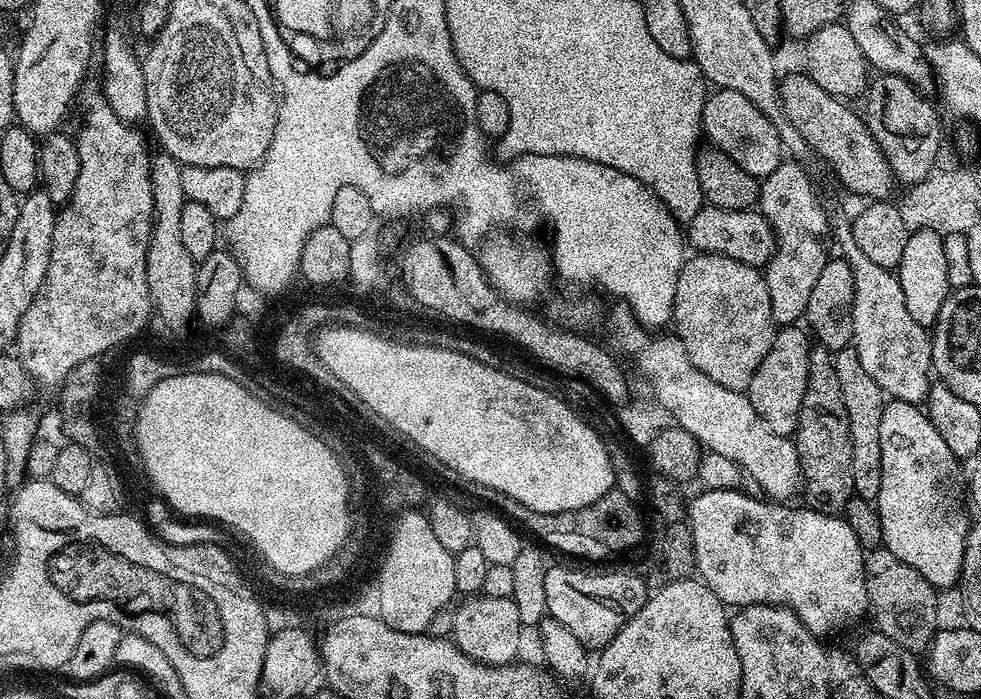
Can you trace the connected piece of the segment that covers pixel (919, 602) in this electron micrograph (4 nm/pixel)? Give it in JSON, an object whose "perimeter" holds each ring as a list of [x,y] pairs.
{"perimeter":[[[883,546],[873,548],[864,558],[864,577],[871,611],[876,611],[878,631],[897,645],[900,650],[923,653],[932,642],[938,628],[920,628],[920,624],[938,624],[940,608],[936,605],[938,590],[914,566],[906,566],[902,558],[890,554]]]}

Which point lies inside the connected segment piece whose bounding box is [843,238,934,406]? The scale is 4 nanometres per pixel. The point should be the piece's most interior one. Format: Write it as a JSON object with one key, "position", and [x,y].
{"position":[897,352]}

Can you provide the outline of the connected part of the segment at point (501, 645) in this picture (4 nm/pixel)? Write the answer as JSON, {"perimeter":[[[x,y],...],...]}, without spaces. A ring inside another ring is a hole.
{"perimeter":[[[478,594],[467,597],[459,607],[454,610],[454,626],[452,640],[468,657],[479,660],[482,664],[500,667],[511,663],[517,656],[520,644],[520,632],[524,625],[518,616],[518,606],[513,598],[490,598]]]}

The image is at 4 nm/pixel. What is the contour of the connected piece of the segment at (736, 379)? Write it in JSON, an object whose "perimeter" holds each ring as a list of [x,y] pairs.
{"perimeter":[[[705,252],[689,255],[685,259],[678,274],[678,286],[674,290],[671,323],[676,324],[674,334],[682,342],[690,362],[694,362],[706,378],[718,382],[718,386],[726,386],[726,390],[743,393],[747,393],[754,370],[758,370],[762,358],[766,358],[766,350],[770,350],[772,339],[778,331],[778,325],[772,319],[770,290],[766,290],[763,271],[722,254]]]}

